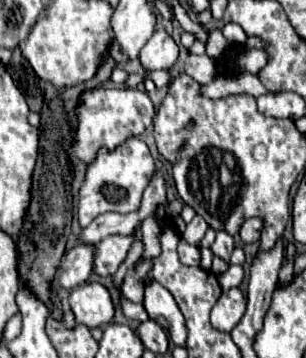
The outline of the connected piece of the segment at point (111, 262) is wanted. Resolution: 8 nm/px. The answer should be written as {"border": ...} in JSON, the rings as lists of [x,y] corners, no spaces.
{"border":[[[129,235],[129,237],[105,237],[103,241],[99,241],[95,245],[95,253],[97,253],[93,263],[95,273],[101,277],[115,275],[117,267],[125,261],[135,239],[137,239],[135,235]]]}

